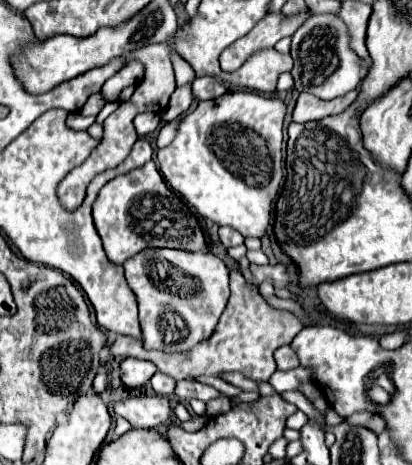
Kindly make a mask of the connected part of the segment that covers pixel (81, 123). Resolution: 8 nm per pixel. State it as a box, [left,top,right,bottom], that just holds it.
[66,113,96,130]

